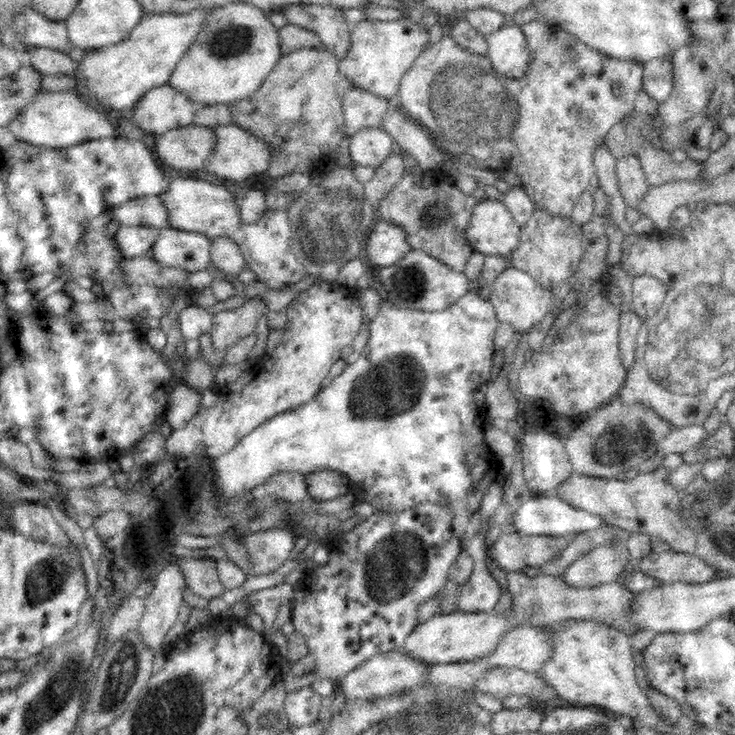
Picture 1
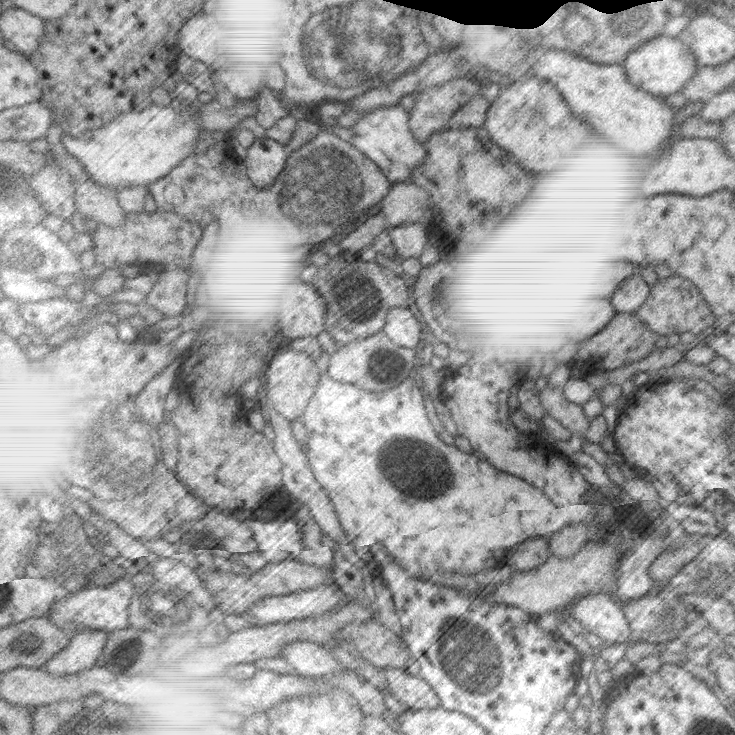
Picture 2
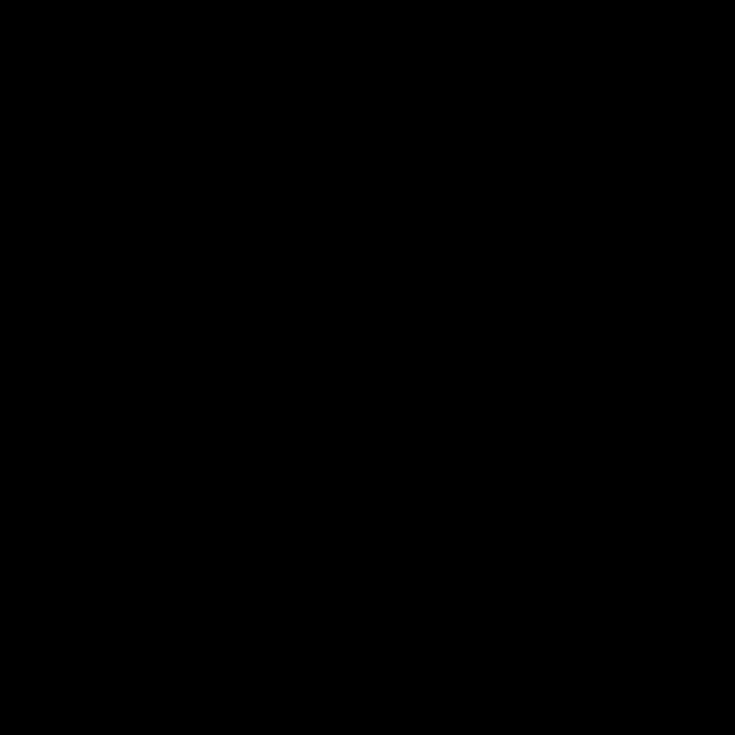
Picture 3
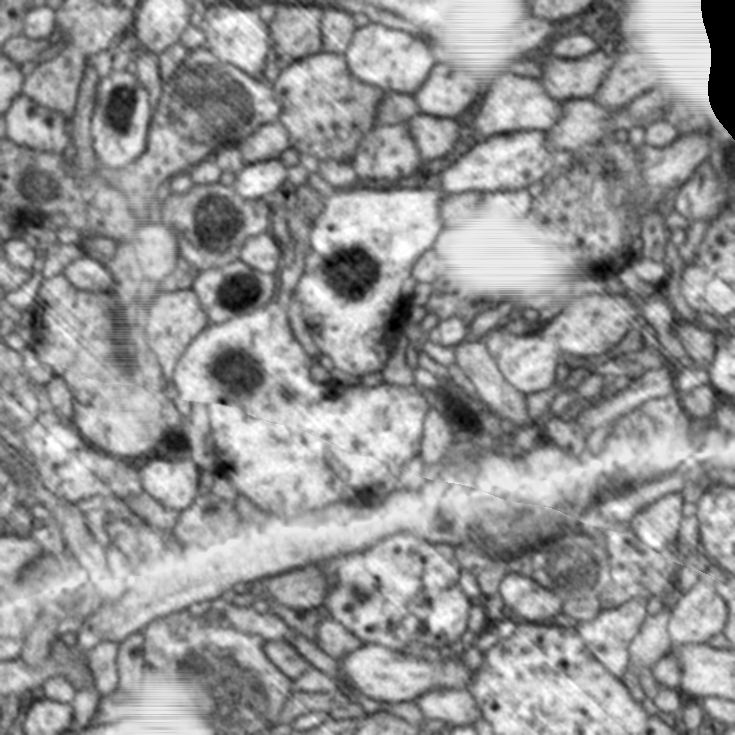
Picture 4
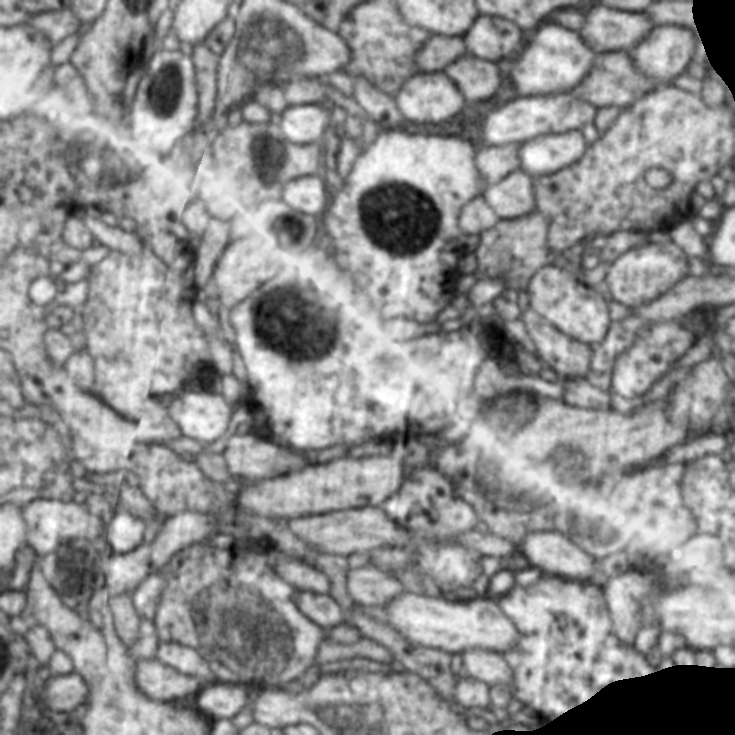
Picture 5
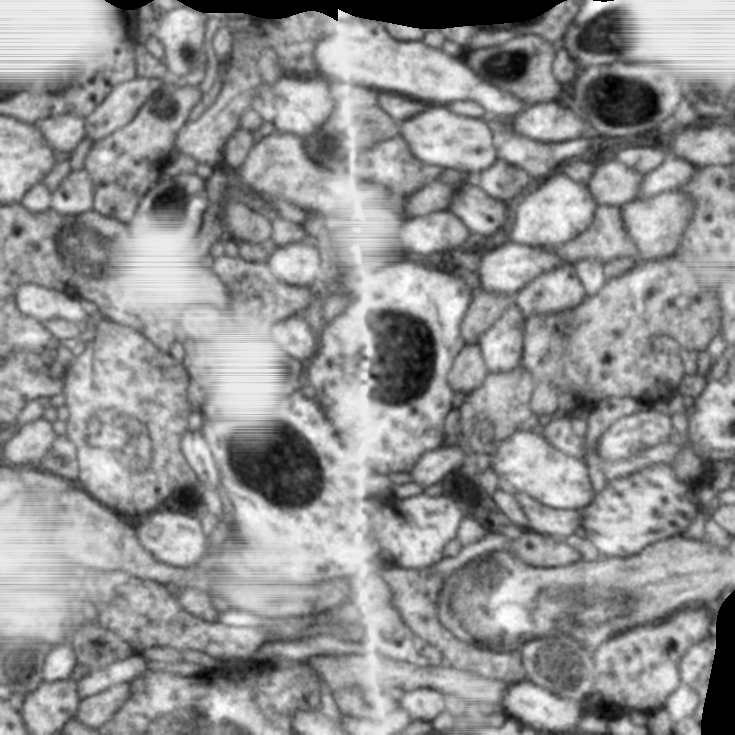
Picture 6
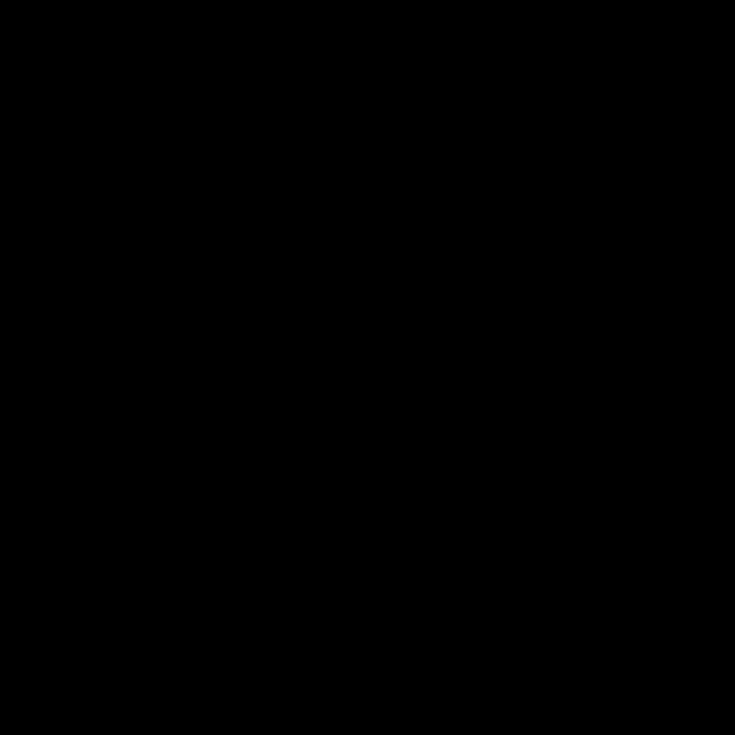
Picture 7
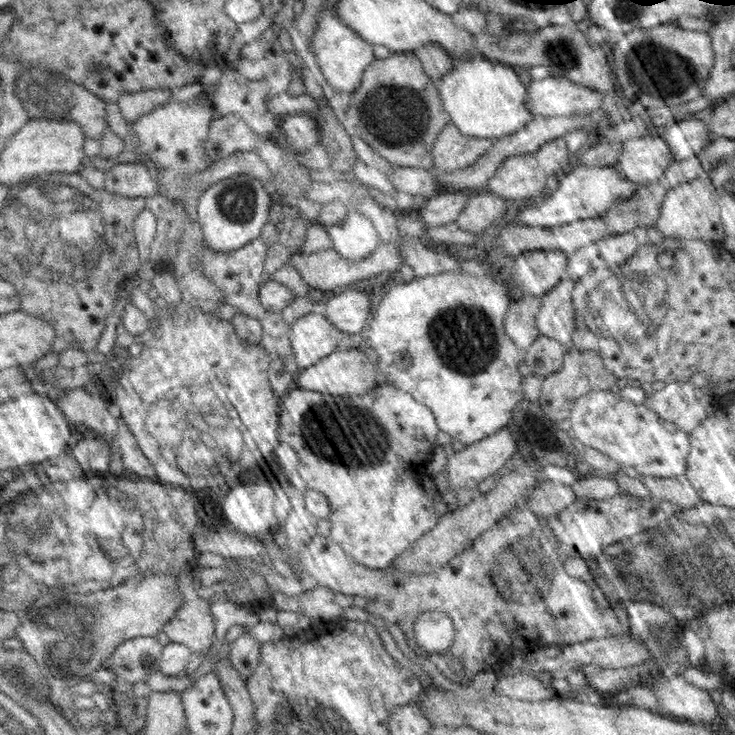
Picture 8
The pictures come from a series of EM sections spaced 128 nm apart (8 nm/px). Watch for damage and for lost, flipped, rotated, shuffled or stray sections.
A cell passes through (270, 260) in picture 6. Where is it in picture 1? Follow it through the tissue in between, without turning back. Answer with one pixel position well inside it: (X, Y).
(369, 148)

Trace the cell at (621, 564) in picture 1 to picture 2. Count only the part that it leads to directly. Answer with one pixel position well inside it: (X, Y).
(307, 660)

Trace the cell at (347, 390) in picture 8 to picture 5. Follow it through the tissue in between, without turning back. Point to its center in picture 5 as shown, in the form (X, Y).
(245, 264)

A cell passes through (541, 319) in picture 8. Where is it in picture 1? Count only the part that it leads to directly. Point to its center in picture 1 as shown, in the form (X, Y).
(190, 252)

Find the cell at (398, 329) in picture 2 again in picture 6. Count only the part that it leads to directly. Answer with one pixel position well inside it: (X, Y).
(293, 336)

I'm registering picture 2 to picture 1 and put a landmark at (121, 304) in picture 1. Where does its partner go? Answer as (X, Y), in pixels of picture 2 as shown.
(653, 362)

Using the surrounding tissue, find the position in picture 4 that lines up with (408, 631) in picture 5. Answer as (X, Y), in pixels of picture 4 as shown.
(394, 682)

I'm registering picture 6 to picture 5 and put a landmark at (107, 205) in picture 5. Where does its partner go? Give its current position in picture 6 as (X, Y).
(99, 297)

